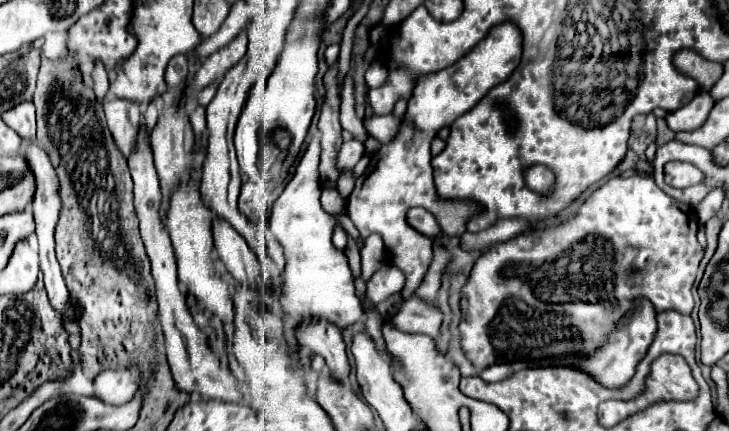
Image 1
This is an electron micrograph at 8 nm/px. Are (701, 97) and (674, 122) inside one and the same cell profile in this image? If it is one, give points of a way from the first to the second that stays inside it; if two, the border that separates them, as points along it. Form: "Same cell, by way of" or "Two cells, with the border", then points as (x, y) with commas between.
Same cell, by way of (688, 113)

